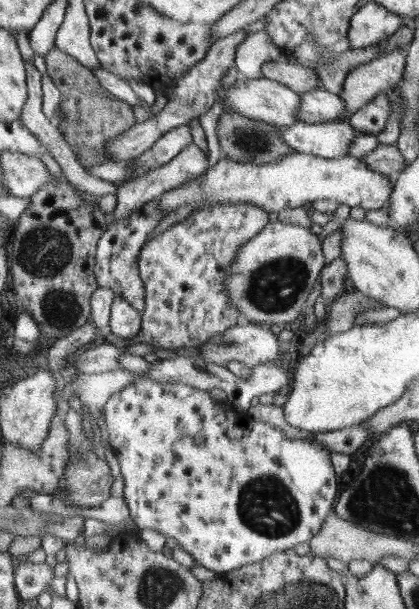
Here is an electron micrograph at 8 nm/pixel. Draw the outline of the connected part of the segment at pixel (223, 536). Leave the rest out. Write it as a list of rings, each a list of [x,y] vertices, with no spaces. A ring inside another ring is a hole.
[[[139,378],[136,383],[130,382],[122,391],[110,396],[103,411],[109,433],[109,444],[121,467],[125,485],[123,498],[128,504],[130,519],[138,526],[139,531],[151,529],[159,531],[166,538],[173,537],[198,564],[216,574],[233,572],[245,565],[262,561],[271,553],[294,549],[298,543],[309,542],[316,537],[328,516],[331,515],[332,505],[338,497],[338,481],[328,455],[329,451],[324,451],[324,447],[320,447],[320,444],[311,438],[306,440],[286,438],[279,428],[276,429],[269,423],[256,423],[247,415],[244,418],[244,425],[241,426],[240,414],[229,403],[212,398],[208,391],[195,389],[194,386]]]

